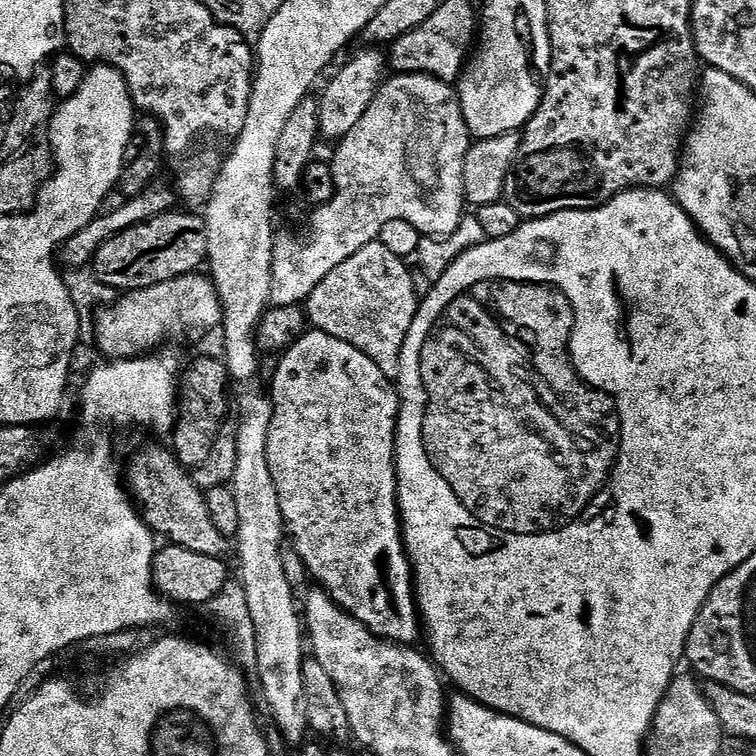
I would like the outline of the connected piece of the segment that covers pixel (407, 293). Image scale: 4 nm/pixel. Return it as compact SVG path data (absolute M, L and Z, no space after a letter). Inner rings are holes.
M379 242L367 244L358 254L354 254L342 266L330 270L318 286L309 294L306 301L306 320L317 333L324 332L328 336L338 338L366 354L378 370L387 372L389 377L396 378L400 372L400 356L405 355L404 344L407 342L408 331L414 322L418 305L416 296L416 284L408 273L408 268L401 257L390 254L386 246Z

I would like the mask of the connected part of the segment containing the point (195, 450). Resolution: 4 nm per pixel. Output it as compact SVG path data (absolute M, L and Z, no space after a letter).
M208 356L196 359L183 373L178 392L178 417L174 425L173 451L180 464L187 468L201 466L210 459L213 445L221 433L226 414L226 392L230 377L221 359Z

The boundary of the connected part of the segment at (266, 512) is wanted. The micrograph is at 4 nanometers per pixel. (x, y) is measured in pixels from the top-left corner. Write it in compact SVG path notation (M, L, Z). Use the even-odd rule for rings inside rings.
M240 384L235 387L238 406L242 409L242 418L234 434L237 440L237 462L231 481L238 504L239 529L234 537L240 560L238 578L246 592L256 628L259 668L256 678L264 702L285 740L299 745L310 730L305 714L303 684L303 664L306 659L306 654L302 652L303 646L304 649L306 646L304 626L280 552L282 538L286 536L286 525L277 484L269 468L268 430L273 422L275 404L267 389L256 385Z

